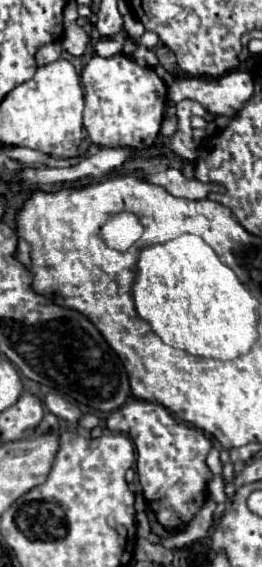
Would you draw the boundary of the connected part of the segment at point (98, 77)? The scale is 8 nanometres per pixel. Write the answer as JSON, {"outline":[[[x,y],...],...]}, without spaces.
{"outline":[[[116,53],[112,57],[92,57],[82,69],[82,85],[84,91],[88,91],[88,99],[86,99],[88,105],[84,109],[84,127],[88,127],[88,135],[92,143],[106,147],[130,145],[136,149],[148,149],[156,141],[156,137],[160,135],[160,125],[166,111],[168,95],[166,95],[164,79],[160,79],[154,69],[140,67],[126,53]]]}

